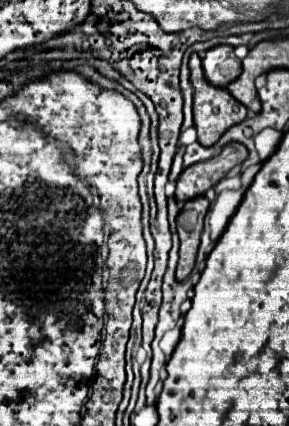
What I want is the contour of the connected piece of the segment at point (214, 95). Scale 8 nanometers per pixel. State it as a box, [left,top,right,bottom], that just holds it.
[189,54,249,146]

